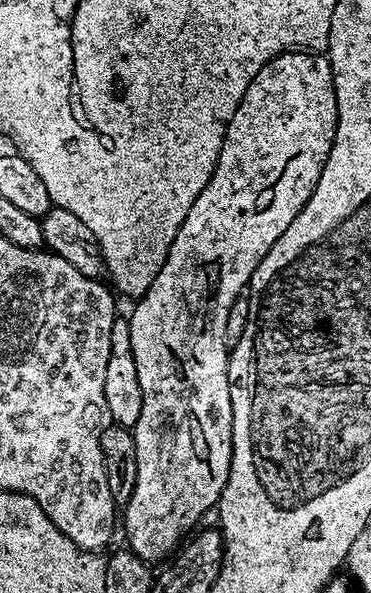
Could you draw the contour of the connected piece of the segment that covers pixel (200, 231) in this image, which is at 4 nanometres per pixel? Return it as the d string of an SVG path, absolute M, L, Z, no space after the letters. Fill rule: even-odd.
M290 51L280 53L275 59L271 59L259 71L259 75L255 75L255 79L251 79L251 87L247 87L247 91L243 95L243 99L239 103L239 107L235 111L235 115L231 115L229 126L225 132L223 139L223 147L219 151L219 159L215 163L215 171L211 175L211 179L207 183L207 187L203 187L203 191L199 191L199 199L195 199L195 203L191 203L191 211L187 211L187 219L183 219L183 227L179 227L179 235L175 235L175 239L171 243L171 251L167 251L163 267L155 275L155 279L151 283L151 287L141 294L137 305L133 309L133 313L128 314L129 330L131 331L131 351L135 355L135 367L139 371L139 387L143 387L143 411L139 411L139 423L134 425L131 432L135 439L135 459L137 460L137 470L135 471L135 489L131 491L131 499L123 506L125 513L125 537L129 540L127 545L128 552L133 553L140 561L146 563L154 563L153 561L161 561L165 556L168 558L182 544L181 536L204 515L205 512L212 510L217 502L221 499L221 492L229 478L231 471L231 455L233 454L233 404L231 403L231 387L229 386L229 354L230 350L225 343L225 332L227 331L227 311L231 311L231 303L235 303L246 292L249 281L253 278L253 272L259 267L259 263L267 255L267 251L271 251L271 247L275 243L275 239L279 239L279 235L283 235L283 231L287 231L287 227L291 227L291 223L295 219L295 215L299 215L299 211L303 211L303 207L307 203L307 199L311 199L311 195L315 191L315 183L319 183L319 175L323 175L323 167L327 163L327 155L331 155L331 147L335 139L335 131L337 130L337 100L335 99L335 87L333 86L333 69L329 65L328 56L322 55L317 51Z

